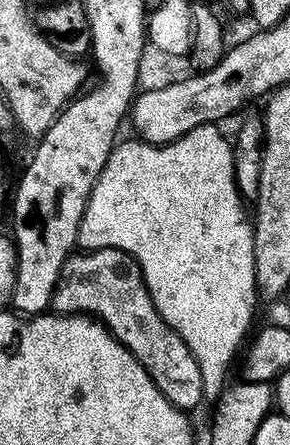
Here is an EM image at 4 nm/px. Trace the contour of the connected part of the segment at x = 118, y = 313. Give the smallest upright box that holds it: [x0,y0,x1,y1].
[51,247,204,409]

